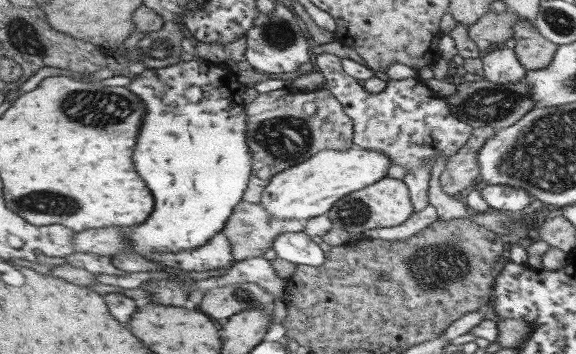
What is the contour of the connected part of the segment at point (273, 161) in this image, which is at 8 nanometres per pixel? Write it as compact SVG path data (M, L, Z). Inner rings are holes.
M327 88L306 92L289 90L261 93L248 105L249 144L254 154L252 177L243 198L260 203L264 189L277 173L304 163L324 150L348 150L355 147L354 123L342 102Z

